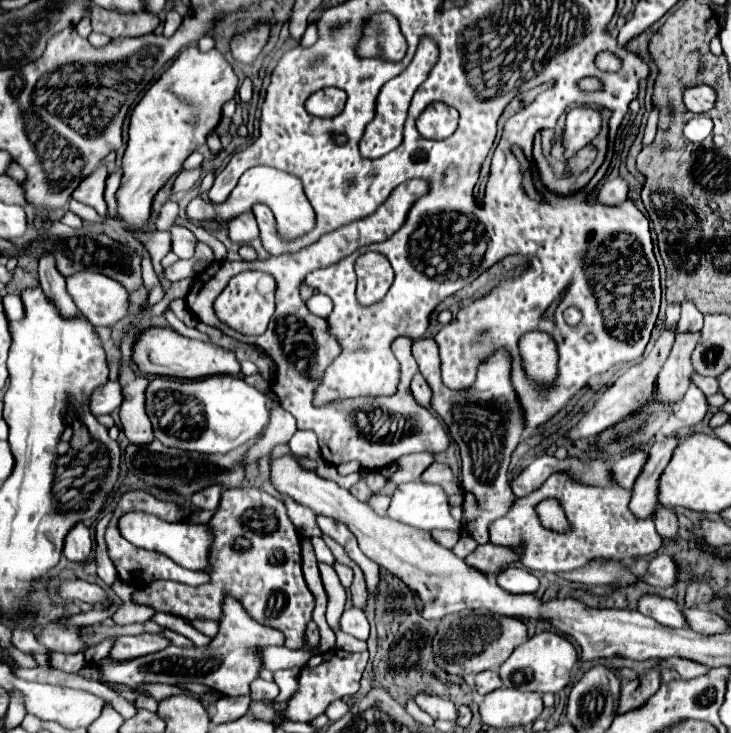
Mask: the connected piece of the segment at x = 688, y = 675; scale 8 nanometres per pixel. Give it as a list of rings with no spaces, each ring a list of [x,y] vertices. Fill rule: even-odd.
[[[669,658],[669,660],[663,660],[663,664],[659,666],[661,668],[673,668],[681,674],[683,680],[691,680],[691,678],[697,678],[701,674],[705,674],[709,668],[703,666],[703,664],[695,664],[691,660],[685,660],[685,658]]]

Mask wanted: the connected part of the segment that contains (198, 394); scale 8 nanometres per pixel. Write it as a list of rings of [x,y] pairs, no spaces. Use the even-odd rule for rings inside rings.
[[[151,376],[145,392],[145,410],[161,444],[203,454],[227,454],[253,440],[267,424],[265,394],[239,376],[209,376],[187,382],[167,376]]]

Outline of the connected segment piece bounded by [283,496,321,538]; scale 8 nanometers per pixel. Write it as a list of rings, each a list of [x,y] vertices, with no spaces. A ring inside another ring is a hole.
[[[283,496],[283,498],[285,498],[285,504],[287,504],[289,518],[291,518],[291,522],[295,524],[295,528],[299,530],[299,533],[307,538],[321,536],[321,531],[315,524],[315,512],[307,506],[297,504],[295,500],[291,500],[287,496]]]

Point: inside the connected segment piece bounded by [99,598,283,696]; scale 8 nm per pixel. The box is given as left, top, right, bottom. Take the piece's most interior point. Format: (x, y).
(229, 663)

